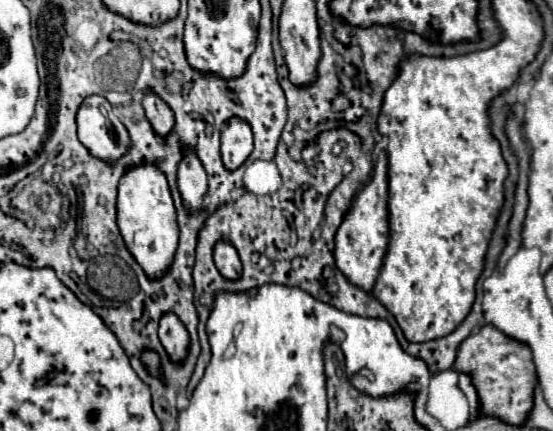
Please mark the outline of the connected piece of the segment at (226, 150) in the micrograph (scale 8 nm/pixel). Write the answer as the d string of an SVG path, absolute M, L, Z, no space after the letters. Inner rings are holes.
M231 117L221 133L221 157L227 169L237 169L253 151L253 133L247 121Z

